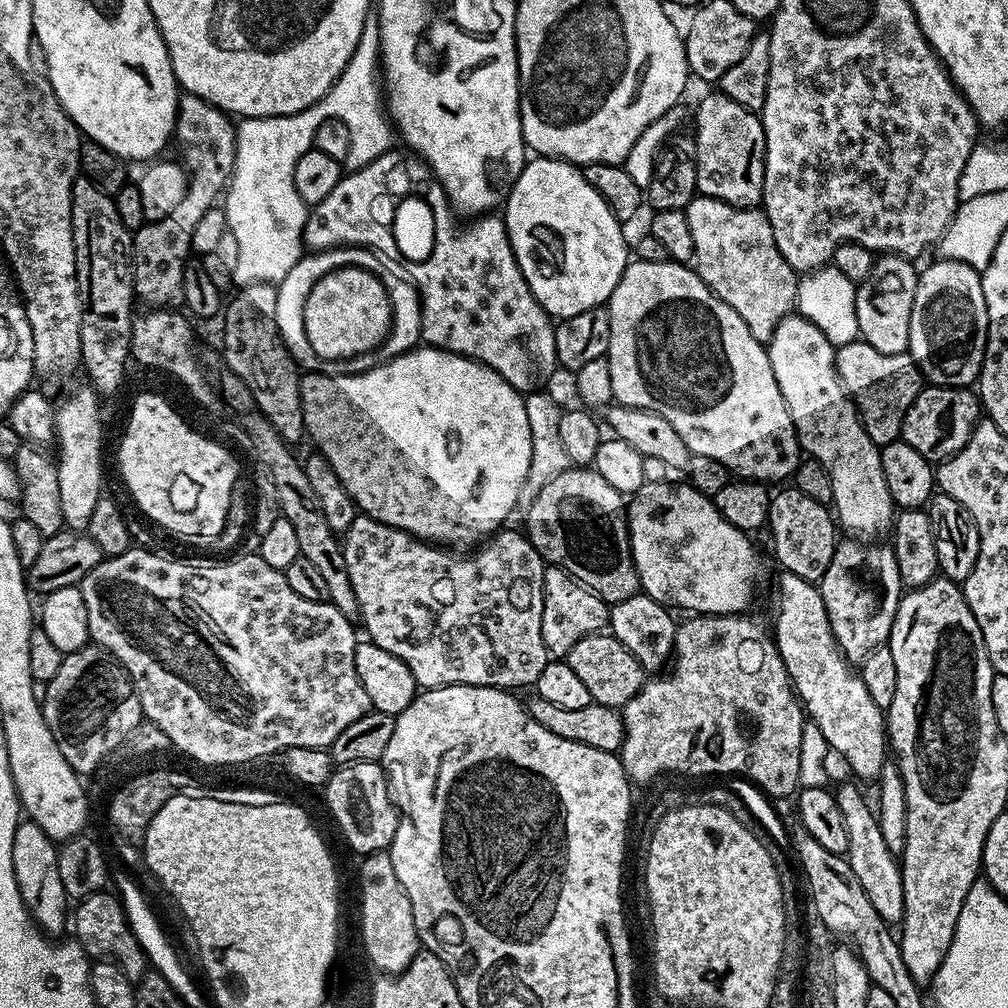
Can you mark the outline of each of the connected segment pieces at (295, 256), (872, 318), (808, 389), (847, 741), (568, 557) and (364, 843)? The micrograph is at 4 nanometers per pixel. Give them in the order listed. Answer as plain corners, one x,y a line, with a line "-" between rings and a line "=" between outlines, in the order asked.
369,22
364,25
362,30
362,38
358,38
358,46
354,50
354,54
350,58
348,65
344,67
344,73
336,79
332,89
318,101
317,104
312,104
306,110
295,112
289,116
250,116
241,119
236,124
236,161
234,162
234,170
232,171
232,178
228,181
226,195
222,200
222,207
226,214
226,222
228,223
228,232
234,234
235,241
238,242
238,262
235,263
234,268
230,272
230,278
236,283
236,286
243,286
246,284
275,284
279,285
280,281
286,278
286,274
290,274
290,270
294,270
294,266
300,261
304,247
304,227
306,226
306,218
310,211
309,205
302,202
302,198
298,198
298,190
294,190
294,166
298,166
298,158
302,158
302,154
306,154
312,147
312,139
318,130
318,126
322,126
322,122
326,122
326,118
338,118
342,122
346,122
346,126
350,126
350,130
354,134
358,134
358,156
360,152
361,165
374,162
374,158
378,158
382,153
389,151
393,147
392,136
394,140
394,128
390,123
389,117
386,115
386,104
382,99
382,84
378,79
378,73
381,71
380,67
380,25
375,22
=
880,254
872,261
870,274
856,284
854,310
858,314
859,339
865,340
878,354
902,354
908,351
910,342
910,314
914,310
914,290
918,290
918,268
907,256
=
799,314
782,318
766,347
801,449
811,459
822,462
830,474
834,516
839,527
860,538
887,533
894,523
894,505
882,474
880,448
868,437
851,396
838,378
836,348
814,322
=
781,571
779,575
776,580
774,639
807,719
822,730
829,749
848,763
857,781
879,781
886,762
885,713
874,706
870,694
866,694
866,686
841,652
830,630
819,587
806,578
798,578
798,574
=
569,466
526,510
523,527
530,543
549,565
565,568
611,606
641,591
632,557
625,497
591,466
=
362,762
337,767
322,795
328,799
328,808
341,834
348,839
354,851
359,854
383,852
391,845
396,833
398,813
396,805
392,803
392,793
388,791
388,778
379,763

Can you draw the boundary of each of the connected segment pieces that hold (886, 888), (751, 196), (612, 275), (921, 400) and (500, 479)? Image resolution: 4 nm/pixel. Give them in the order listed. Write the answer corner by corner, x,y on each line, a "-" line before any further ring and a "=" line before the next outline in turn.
855,783
844,784
835,789
836,805
842,810
842,822
846,826
848,850
846,859
850,870
854,870
854,878
862,882
862,890
866,890
866,898
870,898
870,906
878,910
878,914
889,926
899,925
904,918
904,895
902,894
902,874
897,853
886,846
882,838
880,821
877,813
864,801
864,796
855,788
=
713,90
709,96
704,96
697,106
696,112
694,108
694,120
696,116
696,132
694,131
694,139
696,142
696,169
698,170
698,178
696,179
696,190
699,195
709,196
715,200
726,202
735,208
755,208
763,201
764,198
764,123
760,121
757,113
746,110
742,106
738,106
738,102
734,102
734,98
730,98
726,93
719,90
=
559,158
532,159
525,163
520,177
514,182
502,219
508,228
518,266
534,298
553,318
582,314
582,310
607,305
610,294
614,294
614,286
618,286
630,263
630,244
624,241
621,221
614,218
602,194
586,182
583,171
577,165
=
925,386
921,388
918,398
914,398
914,406
906,410
906,418
902,422
900,439
914,446
922,458
929,462
948,460
972,437
982,416
982,405
979,395
971,387
937,388
=
417,346
417,347
415,347
415,348
411,348
411,349
410,349
410,350
409,350
409,351
408,351
408,352
404,352
404,353
403,353
403,354
402,354
402,355
401,355
401,356
396,356
396,357
394,357
394,358
393,358
393,360
388,360
388,361
387,361
387,362
386,362
386,363
384,363
384,364
379,364
379,365
378,365
378,366
374,366
374,367
373,367
373,368
371,368
371,369
370,369
370,370
366,370
366,371
365,371
365,372
359,372
359,373
358,373
358,374
354,374
354,375
353,375
353,376
324,376
324,375
323,375
323,374
322,374
322,373
320,373
320,372
308,372
308,373
307,373
307,374
304,374
304,375
301,375
301,378
300,378
300,405
301,405
301,406
302,406
302,410
303,410
303,411
304,411
304,431
305,431
305,433
306,433
306,436
307,436
307,439
308,439
308,440
309,440
309,441
310,441
310,440
311,440
311,439
312,439
312,440
313,440
313,442
314,442
314,443
316,443
316,444
313,444
313,445
314,445
314,448
315,448
315,451
317,451
317,452
321,452
321,453
322,453
322,454
323,454
323,456
324,456
324,457
325,457
325,458
326,458
326,462
330,462
330,466
331,466
331,467
332,467
332,469
333,469
333,470
334,470
334,474
338,474
338,482
342,482
342,486
346,486
346,490
347,490
347,491
348,491
348,493
349,493
349,494
350,494
350,498
354,498
354,502
355,502
355,503
356,503
356,506
357,506
357,509
359,509
359,511
360,511
360,512
361,512
361,513
363,513
363,515
366,515
366,516
369,516
369,517
370,517
370,518
374,518
374,519
375,519
375,520
377,520
377,521
378,521
378,522
382,522
382,523
383,523
383,524
385,524
385,525
386,525
386,526
394,526
394,527
395,527
395,528
397,528
397,529
398,529
398,530
402,530
402,531
403,531
403,532
409,532
409,533
410,533
410,535
411,535
411,536
414,536
414,537
416,537
416,539
418,539
418,540
427,540
427,541
429,541
429,542
431,542
431,543
433,543
433,544
435,544
435,545
437,545
437,546
460,546
460,545
456,545
456,544
472,544
472,545
468,545
468,546
476,546
476,545
479,545
479,544
480,544
480,543
481,543
481,541
483,541
483,540
484,540
484,539
485,539
485,538
487,538
487,537
489,537
489,536
491,536
491,535
493,535
493,534
495,534
495,533
497,533
497,532
499,532
499,531
501,531
501,529
503,529
503,528
504,528
504,527
505,527
505,524
504,524
504,519
506,519
506,518
507,518
507,516
508,516
508,515
510,515
510,514
511,514
511,512
512,512
512,511
514,511
514,510
515,510
515,511
517,511
517,508
518,508
518,505
519,505
519,503
520,503
520,495
521,495
521,494
522,494
522,482
526,482
526,470
530,470
530,450
531,450
531,449
532,449
532,447
531,447
531,446
530,446
530,421
529,421
529,420
527,420
527,418
526,418
526,406
525,406
525,405
524,405
524,396
523,396
523,395
522,395
522,394
521,394
521,392
519,392
519,391
518,391
518,390
514,390
514,386
510,386
510,382
506,382
506,378
502,378
502,374
498,374
498,373
497,373
497,372
495,372
495,371
494,371
494,370
490,370
490,366
486,366
486,365
485,365
485,364
479,364
479,363
478,363
478,361
476,361
476,360
471,360
471,359
470,359
470,358
469,358
469,357
468,357
468,356
462,356
462,355
460,355
460,353
458,353
458,352
447,352
447,351
446,351
446,350
442,350
442,349
441,349
441,348
430,348
430,347
427,347
427,346

